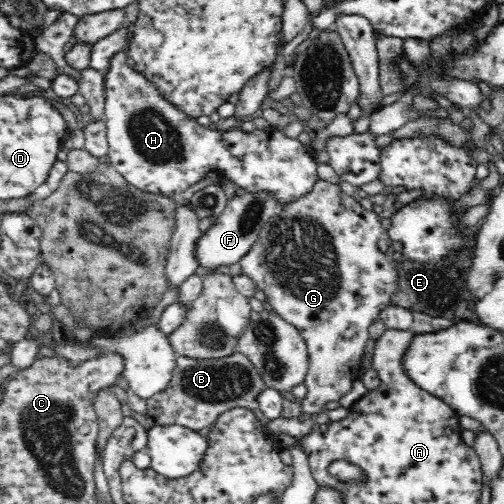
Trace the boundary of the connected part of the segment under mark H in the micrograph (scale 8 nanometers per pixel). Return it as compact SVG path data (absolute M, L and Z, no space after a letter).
M117 50L110 61L105 77L105 124L109 152L105 159L124 177L124 180L142 192L161 194L174 198L175 194L186 192L188 188L202 182L210 173L216 174L217 184L232 182L254 194L271 194L280 205L290 204L298 198L304 198L314 184L318 182L318 164L312 149L301 144L298 139L288 138L282 131L252 130L245 132L241 128L232 128L224 132L197 124L196 120L186 117L176 106L166 99L158 97L158 91L152 83L126 65L127 51Z

